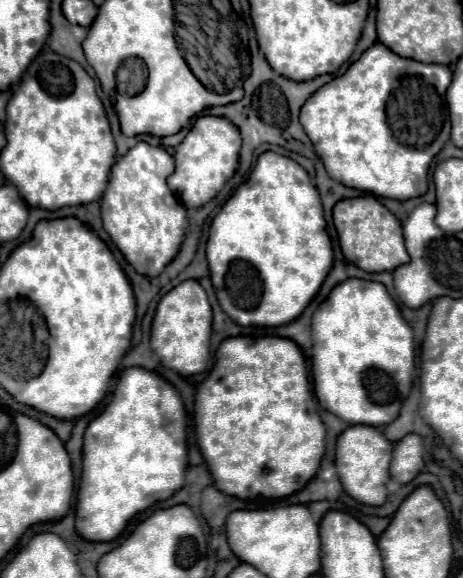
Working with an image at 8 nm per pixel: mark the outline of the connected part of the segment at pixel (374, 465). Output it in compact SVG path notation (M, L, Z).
M350 425L340 433L336 441L336 471L344 491L360 503L384 505L388 491L386 481L390 479L388 467L392 459L392 443L382 435L380 429L370 425Z

